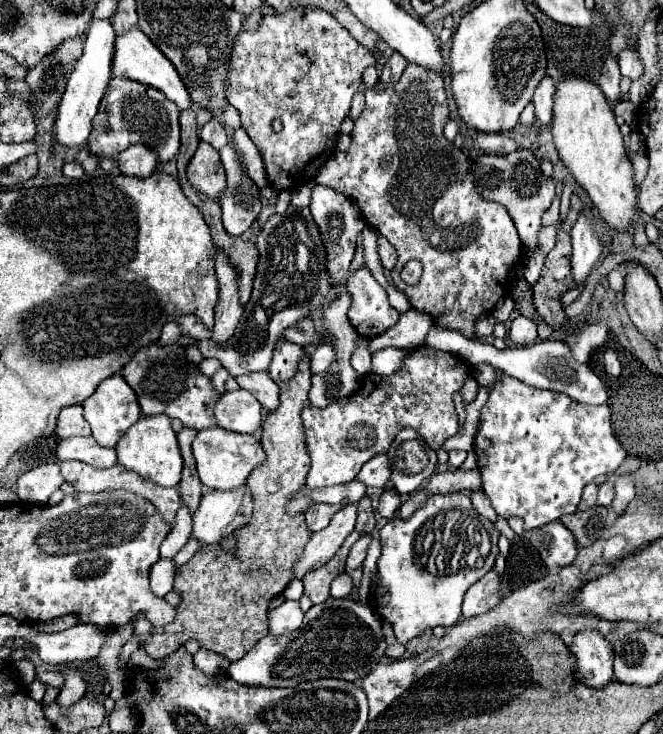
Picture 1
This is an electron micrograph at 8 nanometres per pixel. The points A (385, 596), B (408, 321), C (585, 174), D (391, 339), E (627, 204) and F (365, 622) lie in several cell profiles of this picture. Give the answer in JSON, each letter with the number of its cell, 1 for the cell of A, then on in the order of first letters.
{"A":1,"B":2,"C":3,"D":2,"E":3,"F":4}

